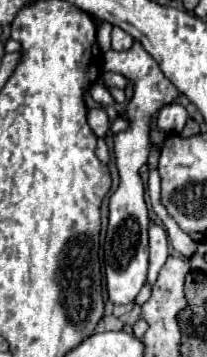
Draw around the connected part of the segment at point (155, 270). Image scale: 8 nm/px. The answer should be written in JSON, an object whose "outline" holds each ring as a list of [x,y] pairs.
{"outline":[[[151,224],[149,228],[149,276],[147,276],[147,284],[153,288],[157,278],[159,278],[159,270],[163,268],[163,264],[169,258],[169,242],[167,242],[167,234],[161,226]]]}

